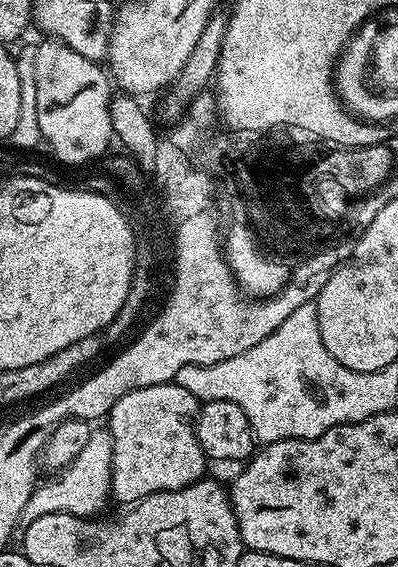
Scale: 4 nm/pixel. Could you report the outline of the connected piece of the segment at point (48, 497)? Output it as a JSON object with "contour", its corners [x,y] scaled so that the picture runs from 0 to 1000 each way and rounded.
{"contour":[[[231,760],[224,780],[204,801],[171,825],[156,827],[131,843],[121,854],[101,852],[88,869],[73,878],[73,885],[58,901],[58,917],[103,914],[103,907],[151,903],[153,907],[183,907],[201,914],[229,914],[259,896],[259,887],[274,882],[279,866],[279,765],[276,760]]]}

